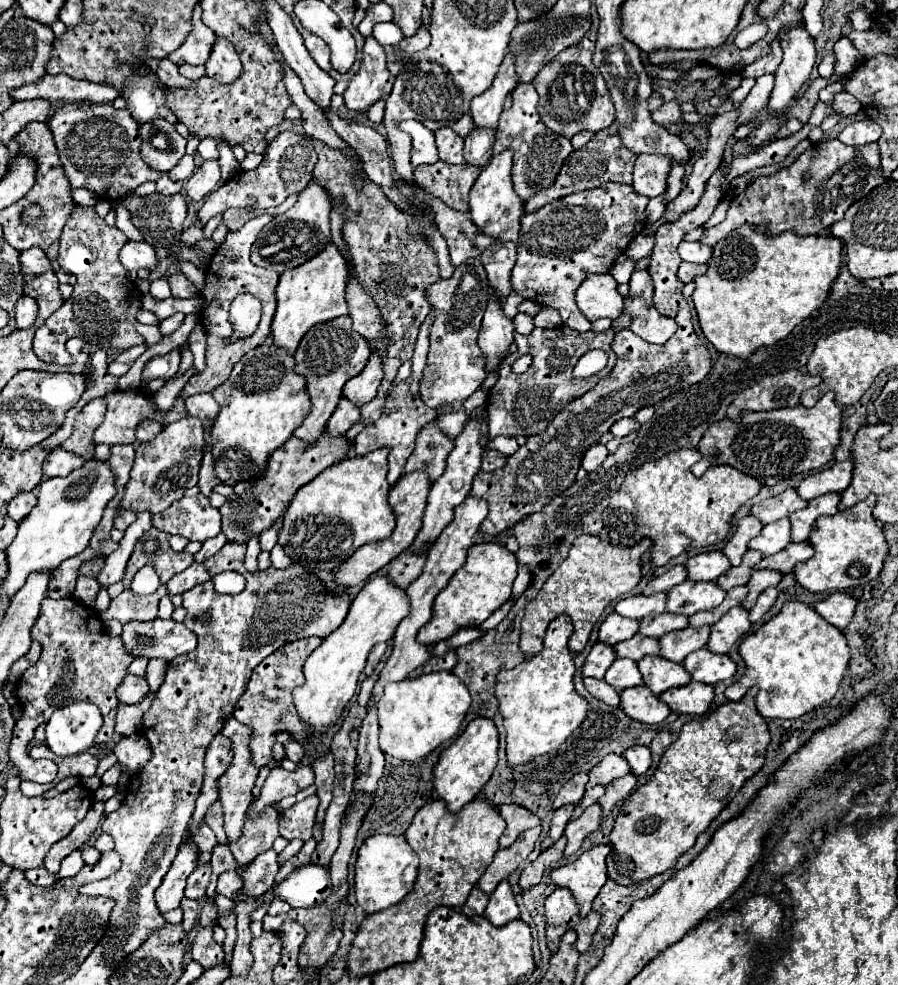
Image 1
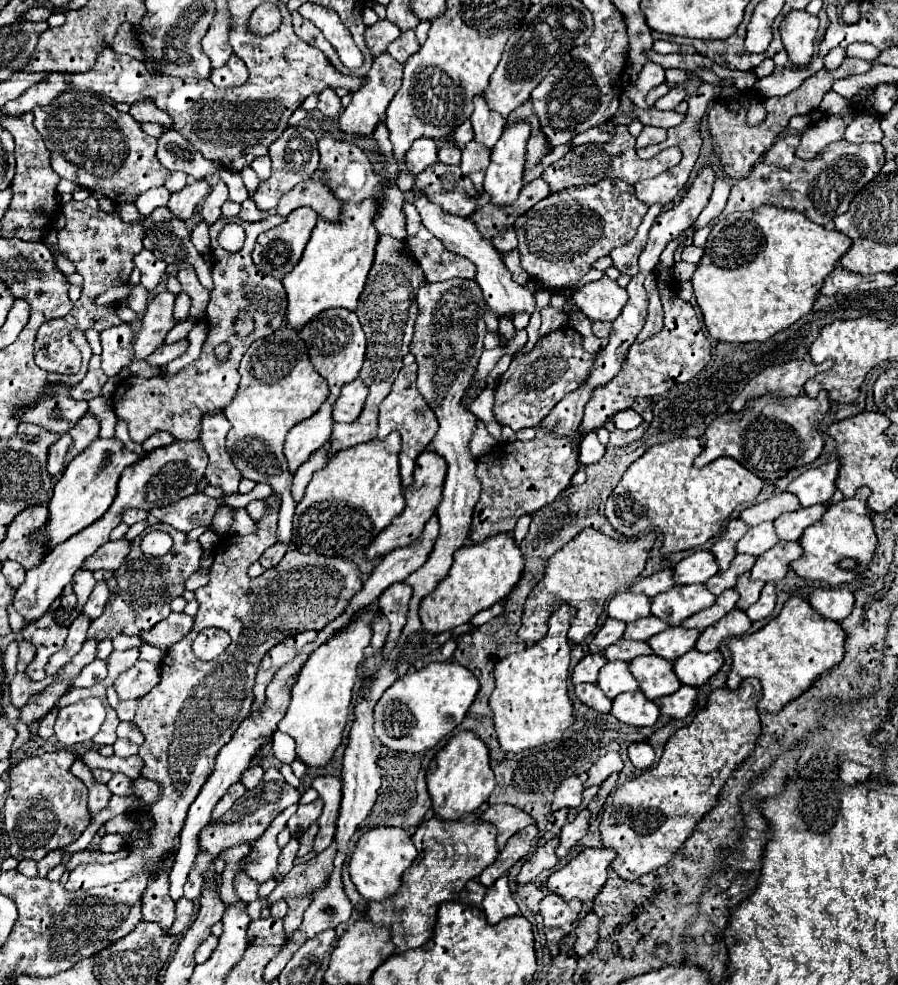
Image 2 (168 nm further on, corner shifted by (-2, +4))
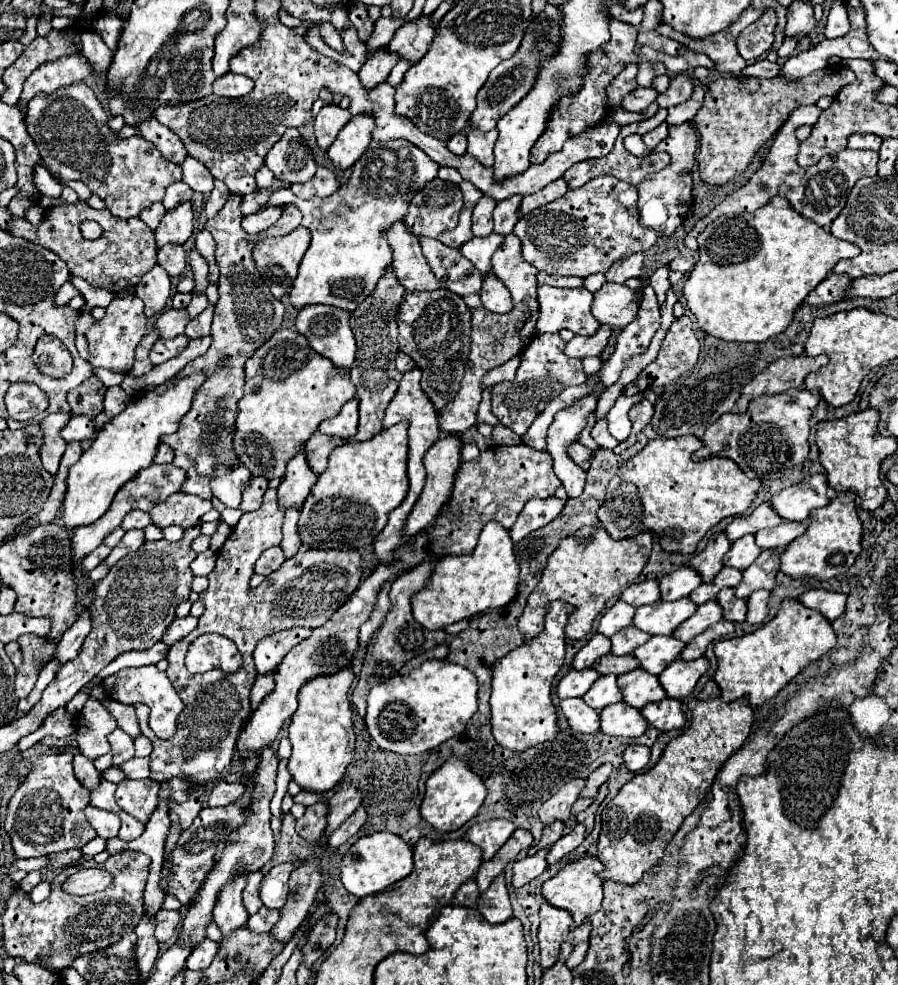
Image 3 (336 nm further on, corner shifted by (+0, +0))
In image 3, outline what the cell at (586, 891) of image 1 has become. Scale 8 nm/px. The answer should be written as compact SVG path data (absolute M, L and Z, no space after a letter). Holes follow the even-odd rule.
M584 856L576 862L570 862L554 878L550 878L542 884L544 900L548 904L568 910L572 914L572 920L574 920L572 928L578 928L580 924L584 924L586 918L592 916L594 912L598 912L598 908L602 904L602 878L596 874L596 870L604 870L602 862L596 856Z

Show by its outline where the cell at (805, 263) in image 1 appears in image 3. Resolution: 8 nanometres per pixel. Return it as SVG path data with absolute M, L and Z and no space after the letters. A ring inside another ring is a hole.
M772 198L770 204L750 214L716 218L700 232L698 246L700 256L684 284L684 298L700 330L722 340L758 344L788 328L796 308L814 290L814 286L818 286L818 282L828 276L838 260L860 254L856 244L838 240L816 222L796 214L786 198Z

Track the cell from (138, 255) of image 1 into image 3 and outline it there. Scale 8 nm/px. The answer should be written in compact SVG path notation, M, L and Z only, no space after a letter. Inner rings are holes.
M154 266L140 284L136 286L136 296L144 302L146 318L160 314L170 298L170 278L162 266Z

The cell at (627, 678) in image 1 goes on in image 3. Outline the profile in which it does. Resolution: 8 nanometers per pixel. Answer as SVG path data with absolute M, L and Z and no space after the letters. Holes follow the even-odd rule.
M608 674L608 676L600 676L592 688L588 690L588 694L584 694L582 698L590 708L594 710L602 710L606 708L608 704L614 704L614 702L620 702L622 700L622 692L620 688L616 686L616 676L614 674Z

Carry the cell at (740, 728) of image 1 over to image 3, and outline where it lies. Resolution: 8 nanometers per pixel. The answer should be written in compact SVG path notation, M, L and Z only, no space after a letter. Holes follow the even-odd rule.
M714 680L706 682L702 692L688 702L692 722L690 728L670 740L670 744L664 748L660 760L656 766L650 770L636 774L630 782L626 782L618 796L612 798L606 808L602 810L602 830L600 830L600 840L598 840L598 860L604 864L602 878L614 880L614 882L624 882L624 884L636 884L646 870L650 870L664 854L664 848L668 840L676 834L676 830L682 826L684 818L694 812L694 808L704 800L706 790L712 786L718 770L730 758L750 736L752 724L754 724L754 714L748 704L748 698L738 698L734 702L724 702L720 698L720 690Z

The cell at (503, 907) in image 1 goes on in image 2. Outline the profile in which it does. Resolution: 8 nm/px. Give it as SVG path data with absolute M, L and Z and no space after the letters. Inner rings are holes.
M508 876L498 878L486 892L482 900L482 908L486 912L486 918L490 924L498 924L502 918L516 916L518 904L512 898L512 892L508 888Z

